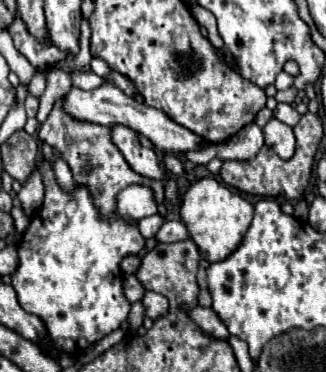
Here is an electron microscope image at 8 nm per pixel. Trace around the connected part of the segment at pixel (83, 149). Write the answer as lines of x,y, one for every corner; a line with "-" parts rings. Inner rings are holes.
62,98
56,100
52,112
48,114
48,120
40,126
38,136
48,146
58,148
62,158
68,162
68,166
70,166
70,170
74,174
74,180
80,180
80,184
88,184
88,188
92,188
92,196
96,196
96,204
100,204
100,208
104,208
104,212
108,212
108,216
112,214
112,208
116,204
116,194
120,190
124,190
126,186
130,186
130,184
148,186
154,192
156,204
164,204
164,188
162,188
162,184
132,172
132,168
128,166
124,156
120,154
120,150
112,142
112,132
106,126
74,120
72,116
68,116
62,110
62,106
64,106
64,100

